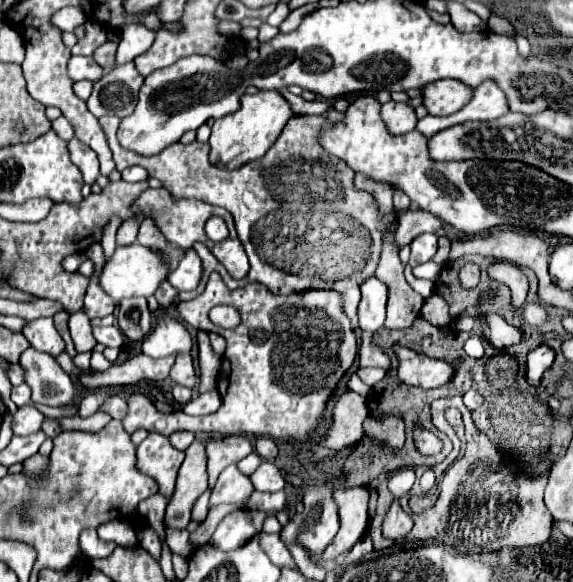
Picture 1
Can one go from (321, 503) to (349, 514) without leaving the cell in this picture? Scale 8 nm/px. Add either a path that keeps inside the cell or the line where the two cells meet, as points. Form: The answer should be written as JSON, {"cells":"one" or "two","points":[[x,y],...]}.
{"cells":"two","points":[[312,557],[313,555],[320,555],[338,533],[340,521],[337,504],[333,499],[333,491],[339,487]]}

